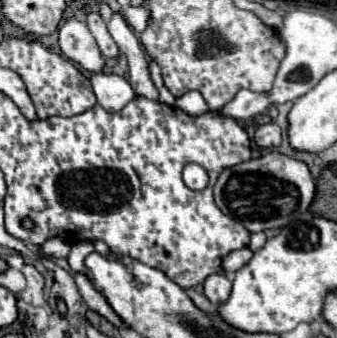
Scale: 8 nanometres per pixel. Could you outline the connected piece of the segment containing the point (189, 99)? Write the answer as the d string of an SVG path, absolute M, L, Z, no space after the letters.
M195 91L185 93L183 97L179 97L179 99L175 101L175 107L179 107L181 111L185 111L185 113L189 113L189 115L203 115L203 113L209 111L209 109L207 109L207 103L205 103L203 97L201 97L201 93L195 93Z

